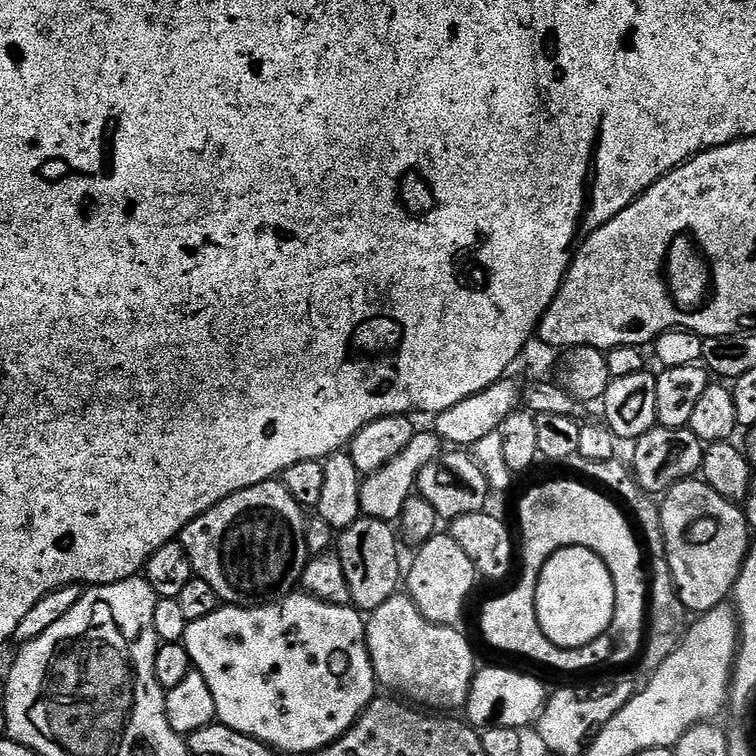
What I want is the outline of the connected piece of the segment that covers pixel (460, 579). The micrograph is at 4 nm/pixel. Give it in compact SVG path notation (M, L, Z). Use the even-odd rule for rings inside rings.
M450 534L431 536L415 549L416 557L406 568L406 592L417 604L418 610L432 623L455 625L464 612L464 603L478 581L474 562L470 562L466 550L458 546Z

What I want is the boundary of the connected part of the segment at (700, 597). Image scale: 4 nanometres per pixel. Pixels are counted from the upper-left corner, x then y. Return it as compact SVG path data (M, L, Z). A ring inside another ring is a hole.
M703 478L683 480L659 501L664 556L680 601L692 614L703 614L733 595L736 579L748 556L750 529L739 503L722 498Z

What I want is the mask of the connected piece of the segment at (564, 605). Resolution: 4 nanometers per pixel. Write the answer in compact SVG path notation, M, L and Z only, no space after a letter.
M563 548L548 559L546 566L542 566L542 574L536 583L536 627L542 630L542 634L546 634L546 638L550 642L554 642L554 646L558 646L559 648L581 648L590 642L601 639L611 629L613 618L614 582L612 581L608 564L598 554L594 554L589 548Z

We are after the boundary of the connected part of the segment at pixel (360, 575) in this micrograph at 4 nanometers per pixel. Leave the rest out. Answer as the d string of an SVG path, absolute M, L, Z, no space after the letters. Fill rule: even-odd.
M361 515L338 536L338 551L342 570L346 570L346 582L350 582L350 598L361 613L371 614L387 599L402 588L402 564L400 568L400 544L398 532L387 520Z

